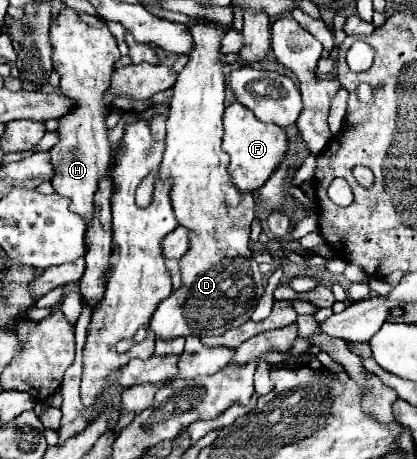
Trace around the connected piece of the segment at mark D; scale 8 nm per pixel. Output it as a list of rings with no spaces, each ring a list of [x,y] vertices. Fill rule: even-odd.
[[[200,19],[198,25],[190,27],[194,37],[194,51],[190,53],[190,63],[180,71],[172,91],[170,113],[166,121],[166,149],[160,163],[158,175],[172,183],[170,201],[174,215],[182,227],[190,233],[190,247],[180,259],[182,287],[172,291],[156,309],[150,329],[158,339],[188,337],[188,335],[222,335],[232,327],[240,327],[254,313],[262,293],[264,281],[258,271],[258,263],[250,257],[250,225],[254,221],[254,197],[236,189],[228,175],[228,157],[222,151],[222,115],[224,115],[224,75],[220,63],[220,41],[224,37],[222,27],[216,27],[210,21]]]

